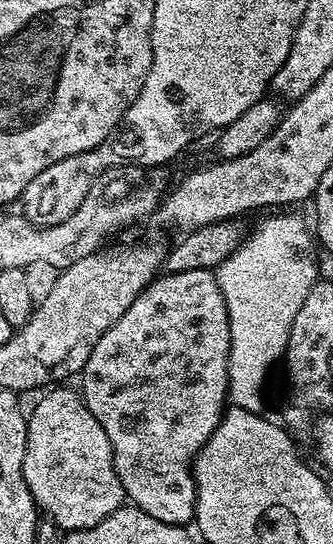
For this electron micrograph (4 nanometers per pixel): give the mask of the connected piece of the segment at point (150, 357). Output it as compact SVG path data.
M198 270L197 272L166 273L164 276L156 277L150 282L129 304L129 312L97 340L89 360L83 365L81 379L81 393L83 403L97 416L97 424L105 428L105 436L109 436L109 444L113 448L113 464L117 476L123 485L123 493L129 499L130 505L136 506L141 512L149 512L153 520L161 520L165 524L174 526L187 526L195 516L195 475L193 467L196 456L203 451L203 445L213 436L217 424L223 418L223 411L228 405L227 381L229 380L229 352L231 351L231 337L229 336L229 312L225 308L225 296L221 296L218 277L210 270Z

